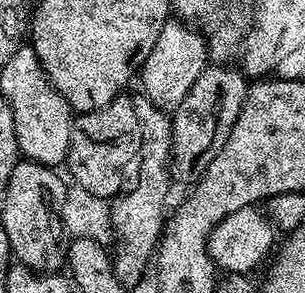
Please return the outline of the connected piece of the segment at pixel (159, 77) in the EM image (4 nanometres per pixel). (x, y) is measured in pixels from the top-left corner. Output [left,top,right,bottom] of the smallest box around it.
[139,22,207,114]

